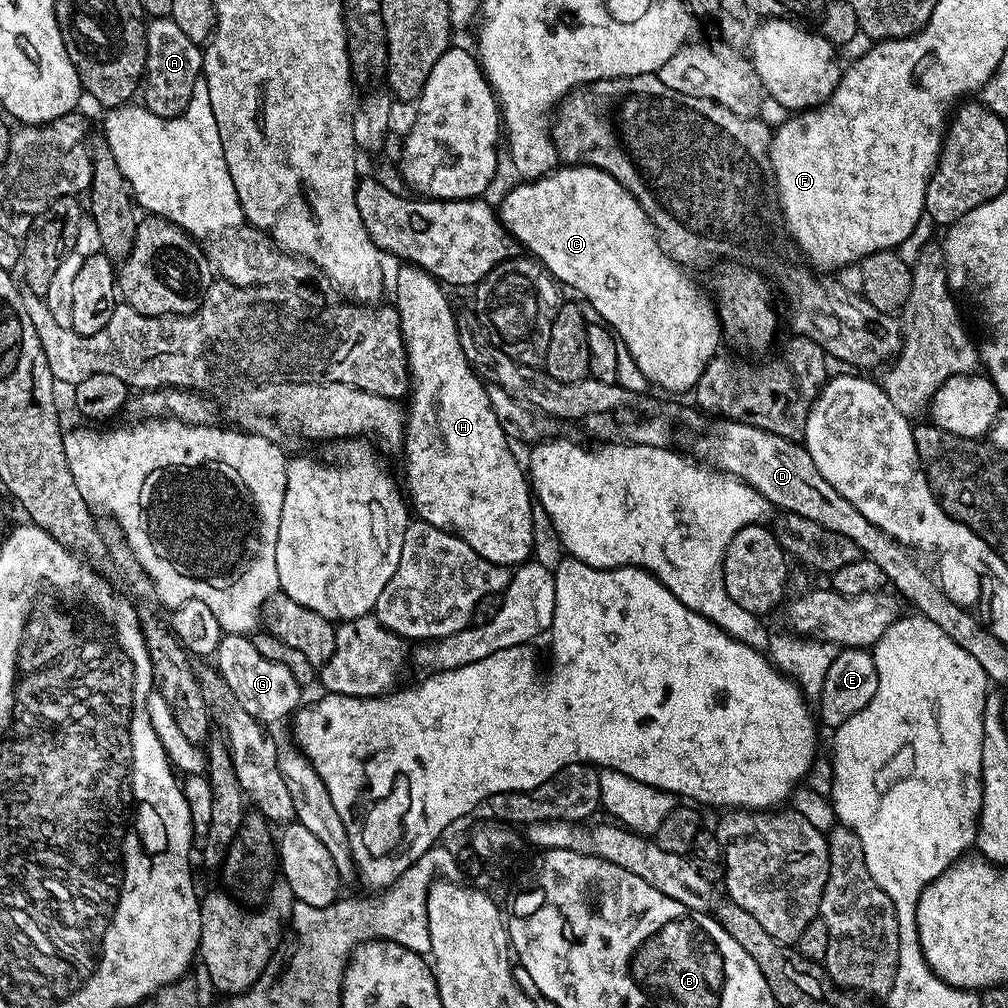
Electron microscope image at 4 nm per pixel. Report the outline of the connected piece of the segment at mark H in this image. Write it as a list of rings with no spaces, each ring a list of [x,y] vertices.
[[[405,263],[396,272],[394,307],[404,331],[410,373],[410,399],[408,408],[406,404],[402,437],[404,472],[408,475],[406,492],[419,519],[451,529],[490,562],[519,566],[533,555],[531,510],[534,496],[530,491],[530,480],[525,469],[524,472],[520,469],[512,453],[513,445],[495,417],[485,381],[468,362],[468,353],[460,339],[457,313],[452,313],[452,304],[444,299],[443,291],[439,280],[415,264]]]

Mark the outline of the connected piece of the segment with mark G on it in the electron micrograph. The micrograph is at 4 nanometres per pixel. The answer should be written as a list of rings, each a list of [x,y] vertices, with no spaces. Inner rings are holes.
[[[221,635],[214,657],[214,667],[222,674],[226,686],[230,686],[230,694],[238,698],[238,706],[242,706],[246,714],[265,726],[273,726],[279,720],[287,721],[301,707],[302,685],[286,666],[282,666],[282,662],[270,662],[270,658],[262,658],[247,635],[232,635],[236,636]]]

